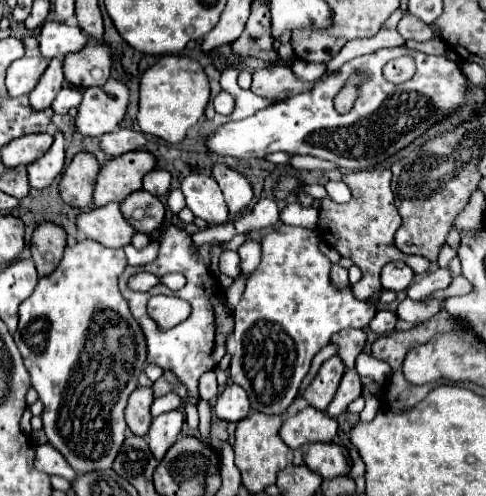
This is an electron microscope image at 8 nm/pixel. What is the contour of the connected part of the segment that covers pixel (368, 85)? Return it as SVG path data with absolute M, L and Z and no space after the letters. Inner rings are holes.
M406 45L378 49L370 55L362 55L344 63L338 75L318 81L312 91L294 95L294 99L288 99L286 103L270 105L242 121L220 125L214 133L210 133L210 137L206 137L204 145L208 151L222 157L262 159L268 153L284 151L288 155L314 155L348 171L372 169L384 159L392 157L396 151L404 149L410 141L422 135L436 121L444 119L450 111L458 109L466 99L466 83L468 81L460 71L460 65L448 61L446 57L426 55L422 51L408 49ZM402 55L410 55L416 61L416 73L410 81L400 85L388 83L382 77L382 67L390 59ZM354 73L360 73L364 81L358 83L354 107L342 115L334 109L334 97Z

